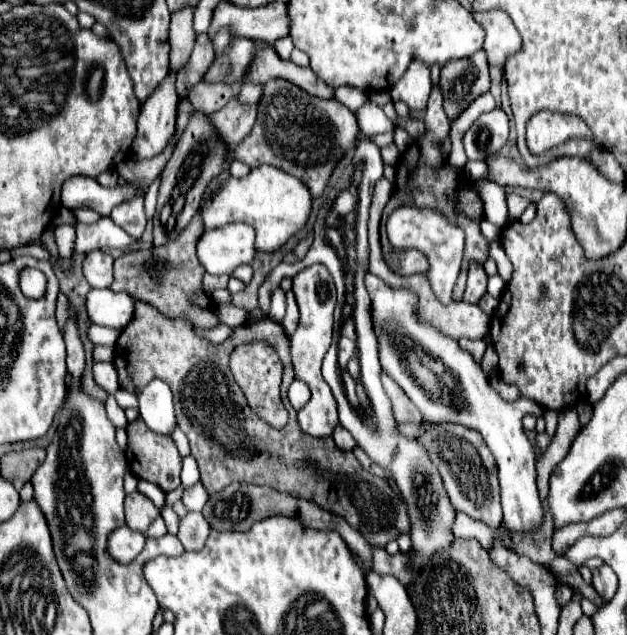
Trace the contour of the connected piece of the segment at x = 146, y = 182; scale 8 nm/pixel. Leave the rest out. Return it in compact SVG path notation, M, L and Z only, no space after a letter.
M173 135L169 147L165 147L165 149L163 149L159 155L155 155L153 159L149 159L149 161L125 161L125 163L119 163L119 165L117 165L119 175L121 175L125 181L139 181L143 187L149 187L151 181L161 175L163 167L165 167L167 161L171 159L171 153L173 153L175 143L177 143L177 141L175 141L175 135Z

